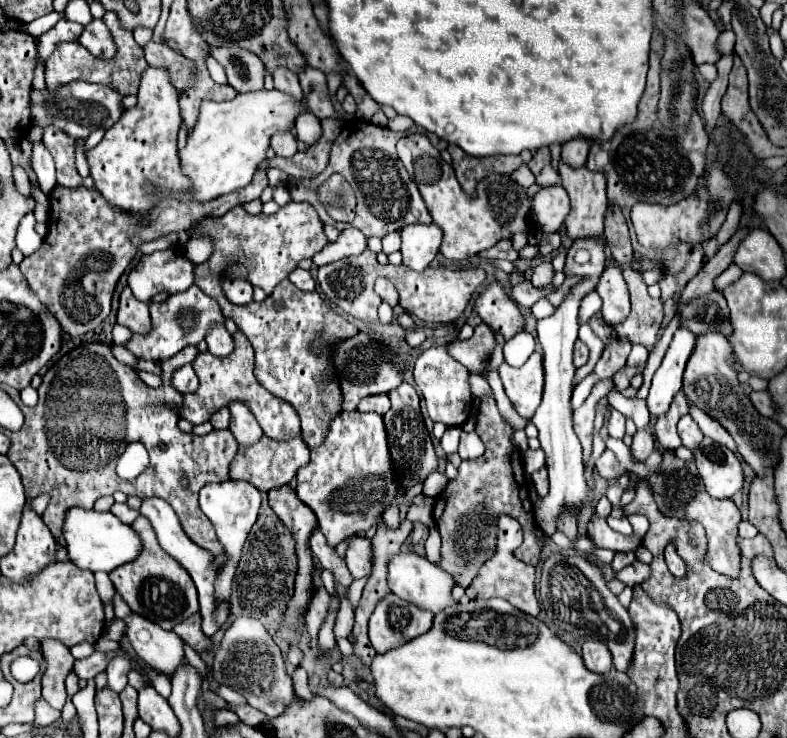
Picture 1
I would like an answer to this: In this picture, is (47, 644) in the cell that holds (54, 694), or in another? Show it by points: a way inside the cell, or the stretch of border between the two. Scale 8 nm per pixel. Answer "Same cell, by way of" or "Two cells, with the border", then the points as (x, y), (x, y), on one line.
Same cell, by way of (59, 691)

